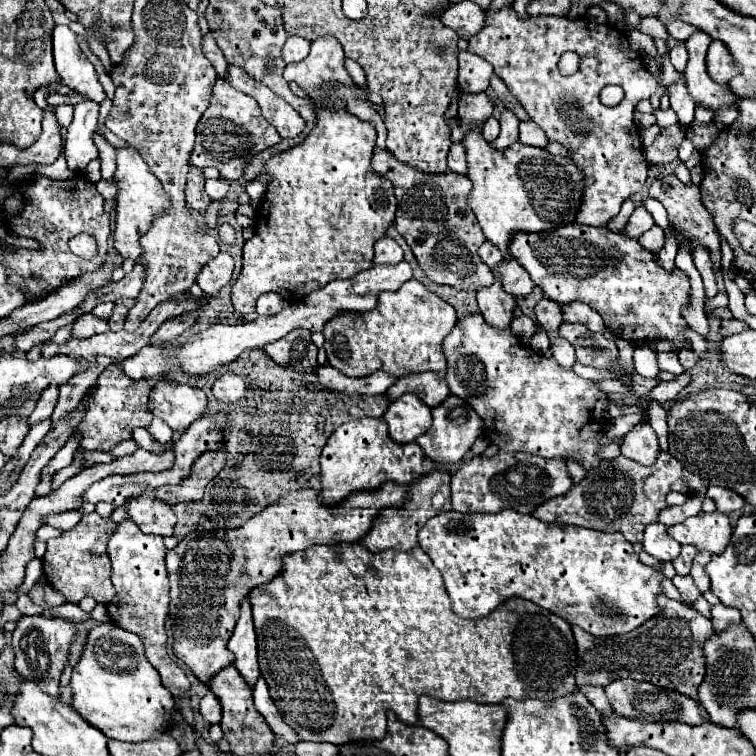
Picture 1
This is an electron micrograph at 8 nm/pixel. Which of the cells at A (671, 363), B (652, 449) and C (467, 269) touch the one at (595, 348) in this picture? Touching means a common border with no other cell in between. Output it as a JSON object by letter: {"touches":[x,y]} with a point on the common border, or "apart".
{"A":"apart","B":"apart","C":"apart"}

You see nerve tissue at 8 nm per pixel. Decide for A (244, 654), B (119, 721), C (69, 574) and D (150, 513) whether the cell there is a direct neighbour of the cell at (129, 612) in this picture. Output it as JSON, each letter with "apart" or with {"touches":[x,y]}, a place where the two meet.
{"A":"apart","B":{"touches":[146,658]},"C":{"touches":[111,566]},"D":{"touches":[141,530]}}

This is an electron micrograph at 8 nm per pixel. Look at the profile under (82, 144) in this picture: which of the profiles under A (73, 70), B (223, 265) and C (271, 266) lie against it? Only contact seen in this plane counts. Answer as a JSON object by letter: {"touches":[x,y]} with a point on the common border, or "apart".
{"A":{"touches":[93,100]},"B":"apart","C":"apart"}

